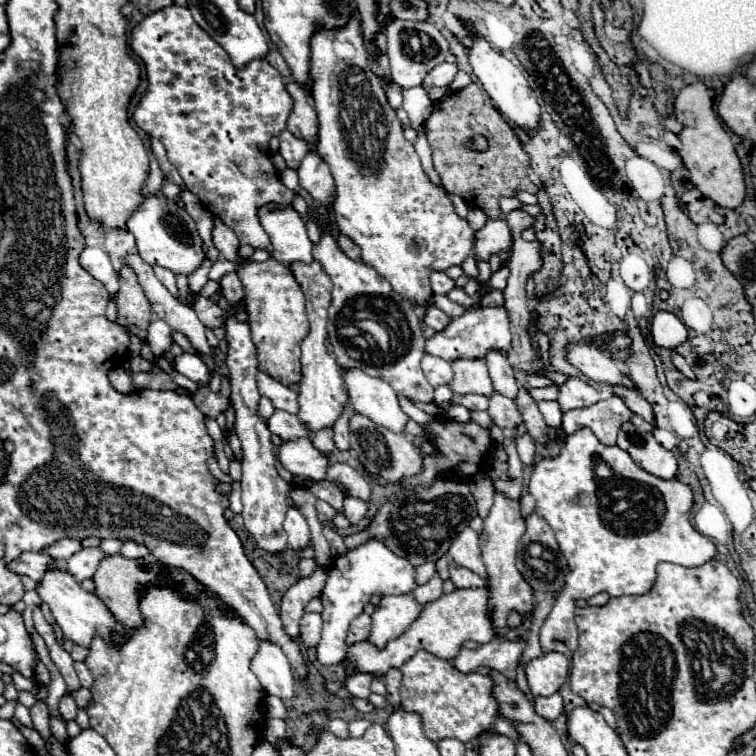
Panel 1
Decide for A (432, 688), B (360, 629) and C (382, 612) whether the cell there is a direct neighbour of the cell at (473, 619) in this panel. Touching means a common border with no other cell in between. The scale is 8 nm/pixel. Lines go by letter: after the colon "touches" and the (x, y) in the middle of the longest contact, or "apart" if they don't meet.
A: touches (427, 652)
B: touches (357, 641)
C: touches (399, 635)

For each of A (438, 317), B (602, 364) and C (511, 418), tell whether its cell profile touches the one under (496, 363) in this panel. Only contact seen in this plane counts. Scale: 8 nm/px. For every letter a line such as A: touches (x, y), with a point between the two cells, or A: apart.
A: apart
B: apart
C: touches (504, 394)

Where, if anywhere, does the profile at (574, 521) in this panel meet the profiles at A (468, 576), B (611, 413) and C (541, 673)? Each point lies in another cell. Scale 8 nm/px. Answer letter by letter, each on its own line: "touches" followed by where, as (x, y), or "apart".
A: apart
B: touches (593, 434)
C: touches (558, 652)

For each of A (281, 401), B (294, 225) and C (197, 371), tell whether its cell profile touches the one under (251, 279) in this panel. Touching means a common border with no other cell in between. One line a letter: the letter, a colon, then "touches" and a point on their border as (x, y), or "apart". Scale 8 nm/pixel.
A: touches (273, 378)
B: touches (279, 261)
C: apart

